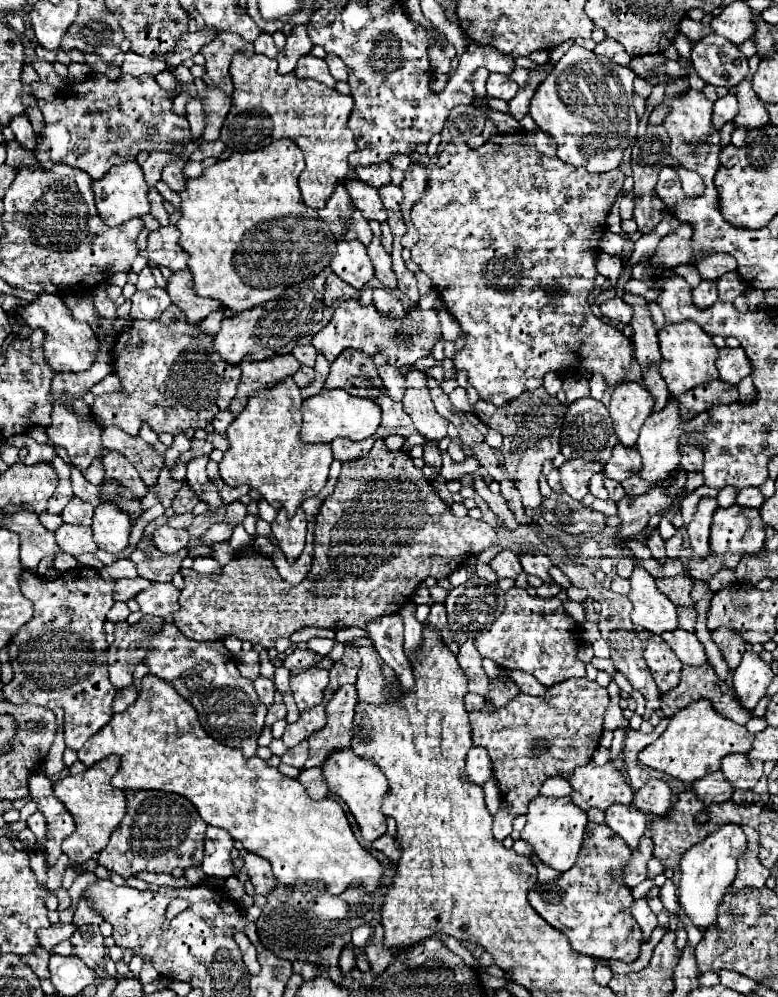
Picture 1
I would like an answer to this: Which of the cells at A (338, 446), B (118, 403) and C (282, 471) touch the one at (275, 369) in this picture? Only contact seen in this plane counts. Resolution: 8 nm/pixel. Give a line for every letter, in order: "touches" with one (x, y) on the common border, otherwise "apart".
A: apart
B: touches (236, 386)
C: touches (262, 388)

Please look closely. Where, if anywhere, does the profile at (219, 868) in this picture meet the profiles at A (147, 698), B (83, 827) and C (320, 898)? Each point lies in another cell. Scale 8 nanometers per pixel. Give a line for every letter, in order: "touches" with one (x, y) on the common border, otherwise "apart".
A: touches (224, 829)
B: apart
C: apart

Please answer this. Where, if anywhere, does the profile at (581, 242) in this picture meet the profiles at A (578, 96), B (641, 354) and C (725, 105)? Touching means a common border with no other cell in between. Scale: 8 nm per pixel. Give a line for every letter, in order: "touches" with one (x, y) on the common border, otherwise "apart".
A: touches (567, 161)
B: touches (632, 345)
C: apart

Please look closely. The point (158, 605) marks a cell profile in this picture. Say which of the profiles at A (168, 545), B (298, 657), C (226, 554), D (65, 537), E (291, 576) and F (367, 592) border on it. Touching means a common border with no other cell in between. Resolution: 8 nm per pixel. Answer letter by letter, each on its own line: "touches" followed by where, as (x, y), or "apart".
A: apart
B: apart
C: apart
D: apart
E: apart
F: touches (178, 603)

